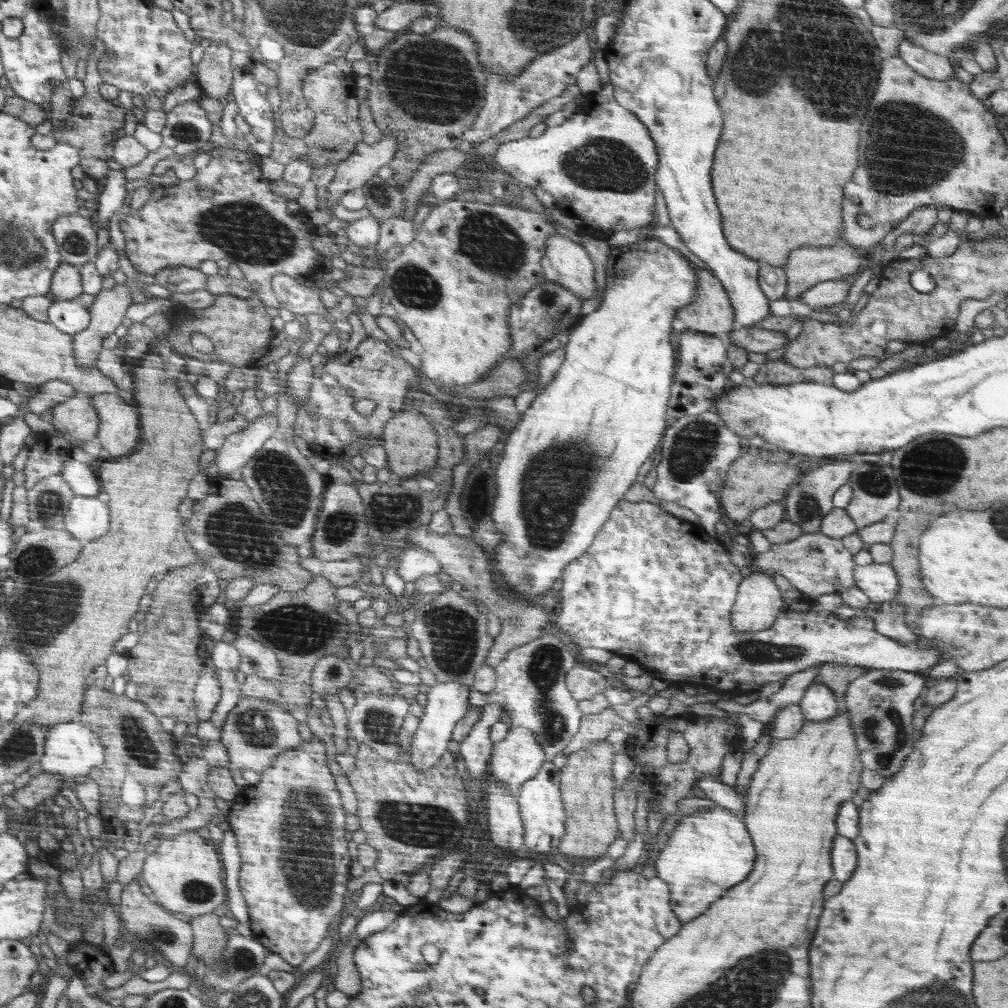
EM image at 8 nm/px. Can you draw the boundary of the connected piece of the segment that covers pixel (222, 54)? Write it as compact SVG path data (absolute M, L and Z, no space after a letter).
M214 42L205 48L202 60L196 65L196 81L203 95L214 99L226 98L233 83L231 54L225 42Z

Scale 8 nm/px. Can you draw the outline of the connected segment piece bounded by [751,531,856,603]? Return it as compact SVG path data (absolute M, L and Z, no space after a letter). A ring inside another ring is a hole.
M820 531L802 533L798 538L784 544L773 544L770 550L759 553L751 567L770 574L778 573L787 578L799 592L808 596L810 602L823 594L840 593L855 586L853 554L844 548L842 539L833 539Z

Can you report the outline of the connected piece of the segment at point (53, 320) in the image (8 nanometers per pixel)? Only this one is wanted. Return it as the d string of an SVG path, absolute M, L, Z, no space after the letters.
M55 299L48 307L47 315L49 324L72 336L90 325L89 310L78 300Z

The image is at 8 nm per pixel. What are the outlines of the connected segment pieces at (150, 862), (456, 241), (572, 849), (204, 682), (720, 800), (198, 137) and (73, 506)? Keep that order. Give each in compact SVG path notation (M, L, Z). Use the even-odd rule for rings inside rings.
M184 831L172 838L163 839L157 851L145 858L140 876L152 890L150 897L156 904L165 908L168 914L174 913L188 921L214 913L226 900L218 852L196 831Z
M450 201L435 204L418 228L412 243L402 247L400 256L385 263L380 285L381 297L396 311L395 320L406 325L422 345L421 370L437 384L467 386L487 376L504 358L513 340L508 330L511 307L531 288L545 280L542 261L546 240L556 234L547 213L502 203Z
M600 740L586 750L567 755L566 766L563 766L562 796L564 808L567 808L567 835L560 843L560 852L566 857L594 858L604 856L610 844L620 840L620 827L617 812L614 811L614 798L616 798L616 756L621 751L616 750L616 744L608 740Z
M208 658L206 668L202 669L196 688L196 709L198 710L199 722L207 722L215 712L216 705L220 701L221 685L218 677L214 675L214 663Z
M704 775L699 778L698 786L704 791L708 799L713 799L718 807L732 811L738 818L744 816L747 798L736 792L730 785L720 784L717 777Z
M186 101L166 115L165 128L160 134L163 144L172 148L179 159L184 154L208 149L212 124L198 101Z
M104 492L94 498L74 495L69 502L62 527L72 532L72 536L76 536L82 544L108 532L110 512L102 494Z

